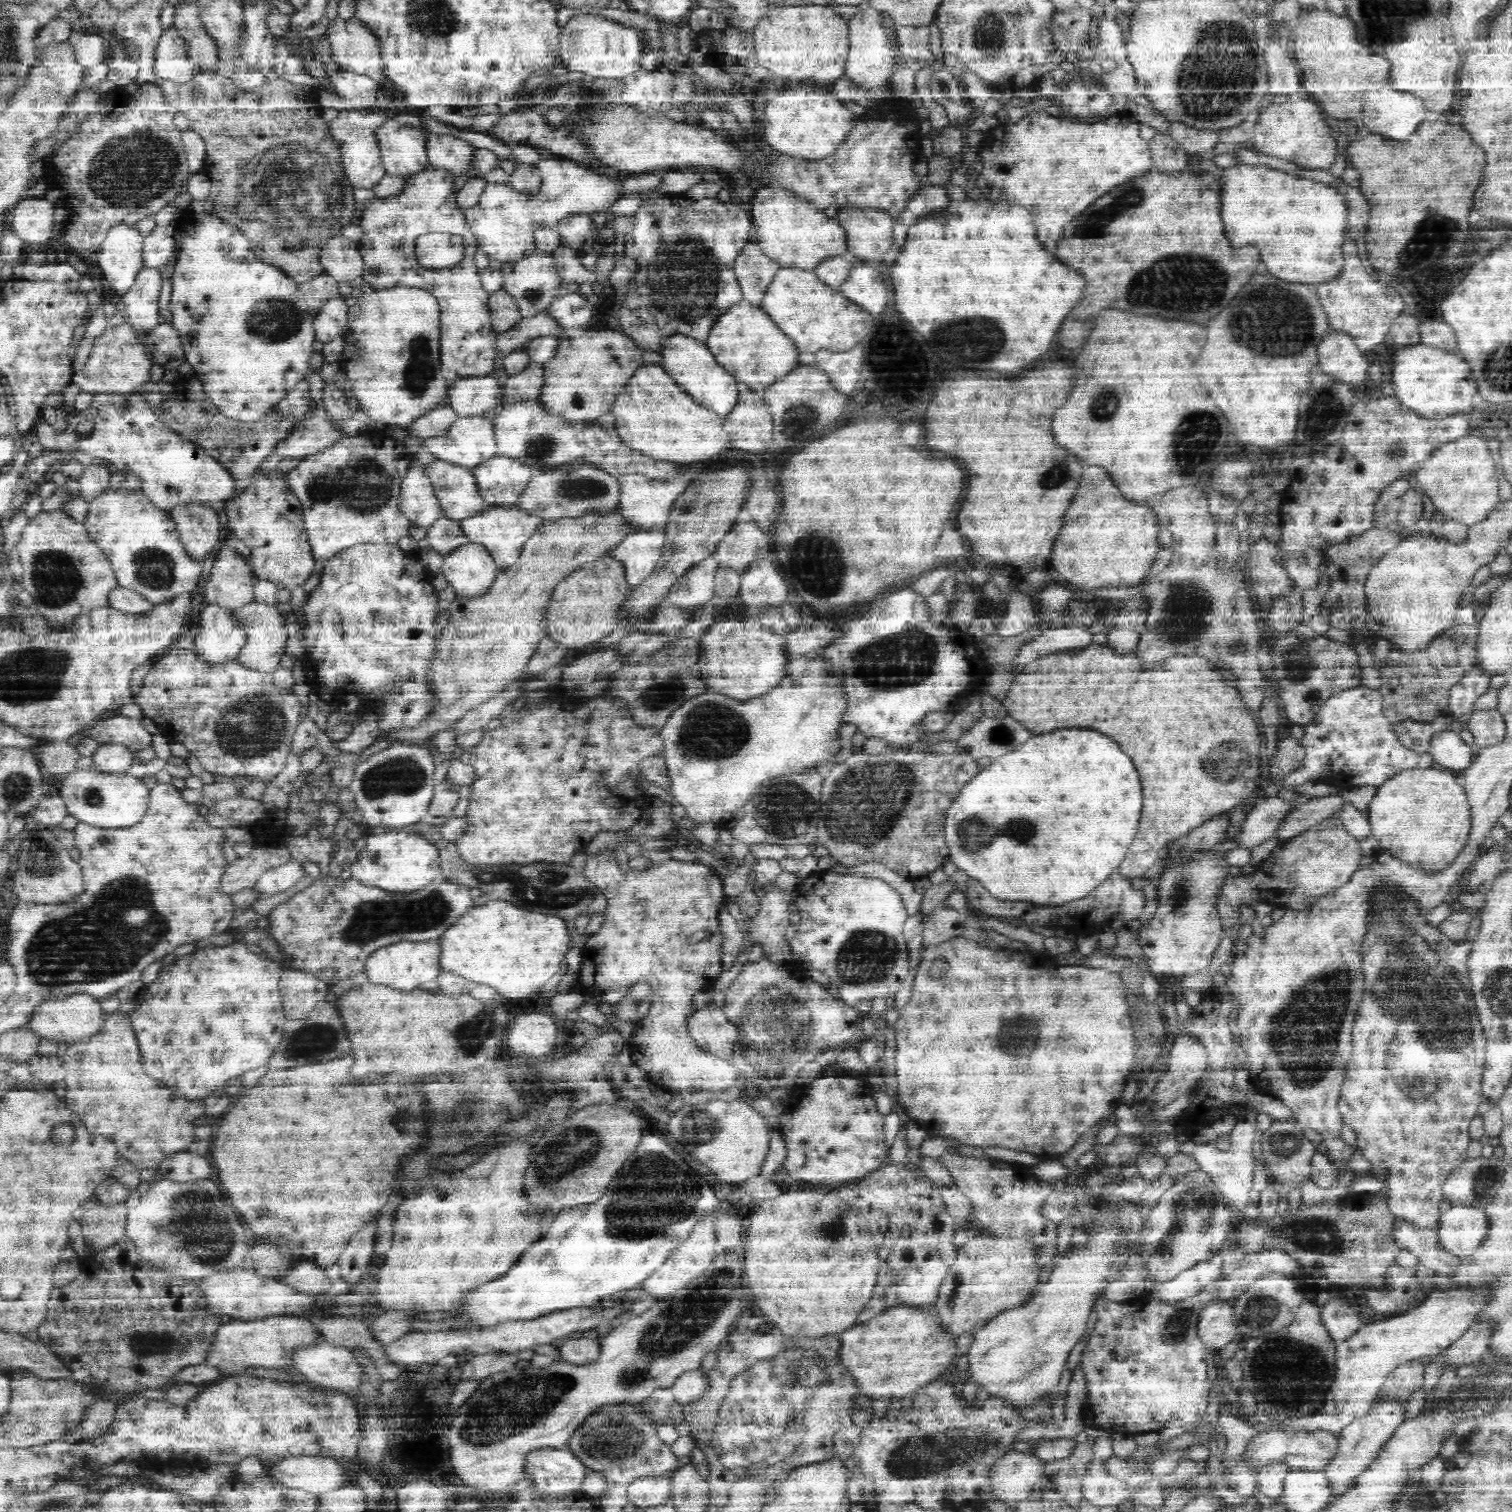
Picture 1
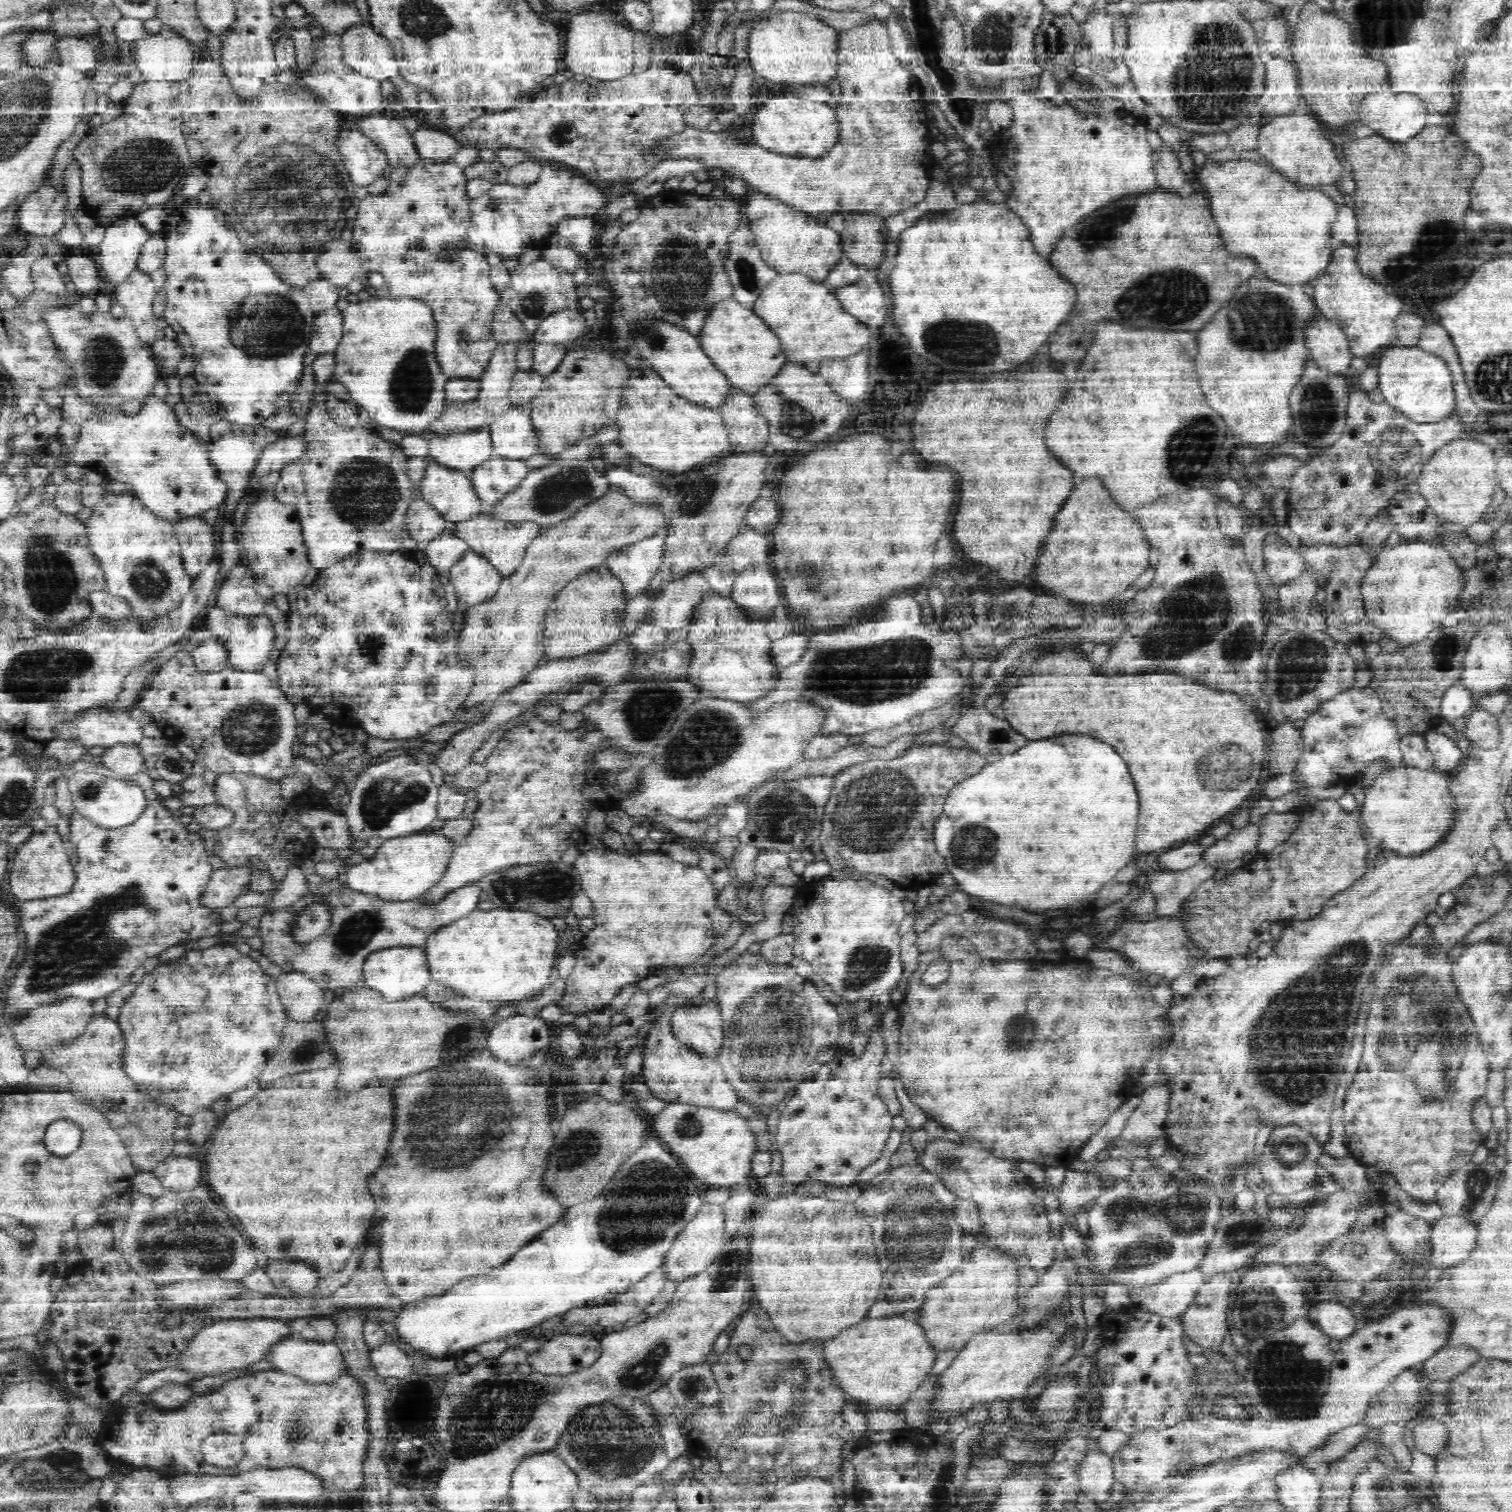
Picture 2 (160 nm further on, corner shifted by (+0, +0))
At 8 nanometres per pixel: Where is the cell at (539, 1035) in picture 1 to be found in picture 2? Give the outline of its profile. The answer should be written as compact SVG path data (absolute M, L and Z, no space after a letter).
M518 1010L502 1015L487 1038L487 1048L495 1058L523 1065L536 1052L550 1044L549 1021L538 1015L524 1015Z

